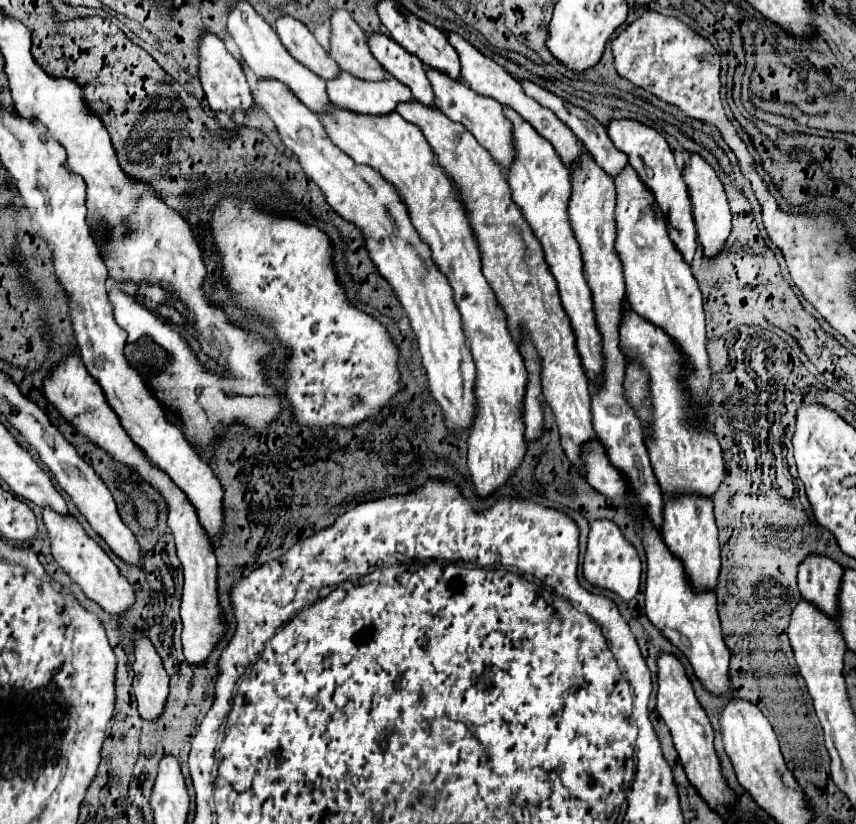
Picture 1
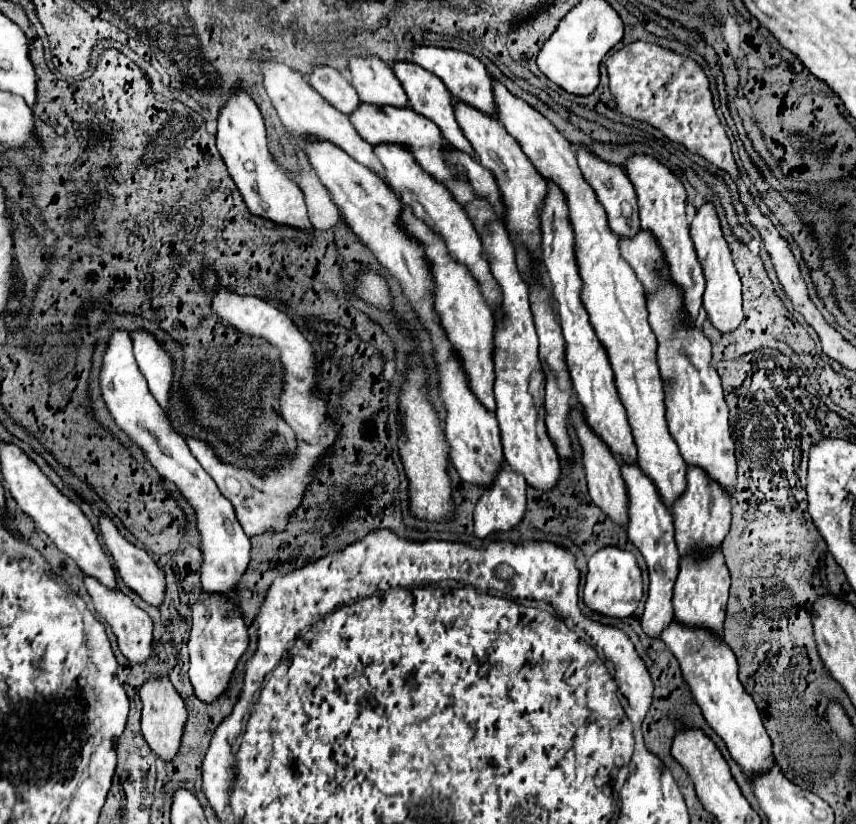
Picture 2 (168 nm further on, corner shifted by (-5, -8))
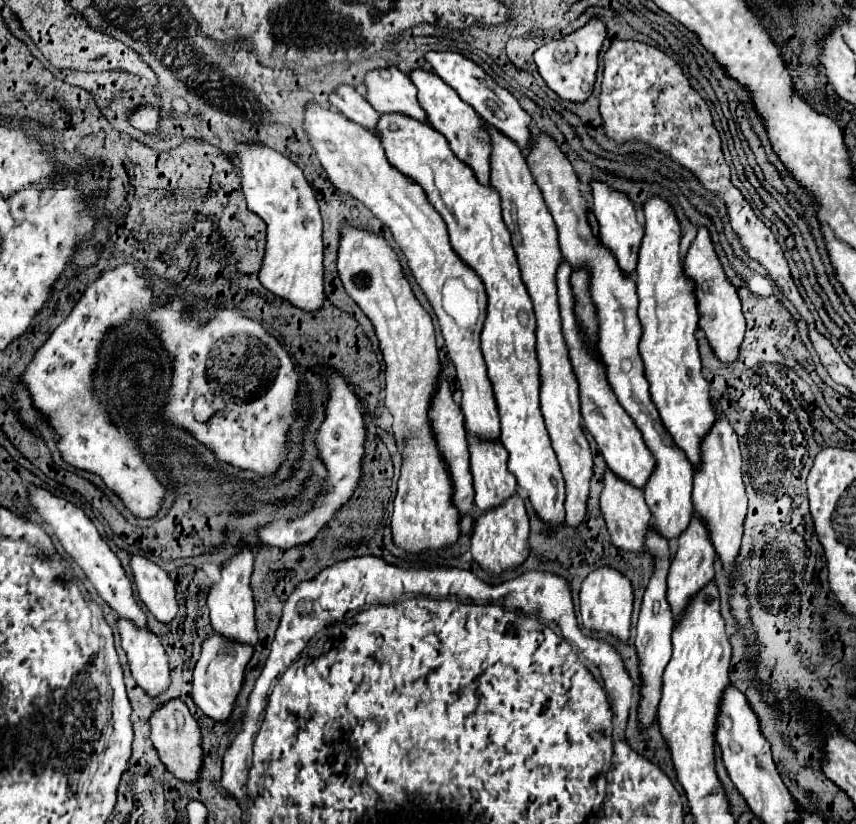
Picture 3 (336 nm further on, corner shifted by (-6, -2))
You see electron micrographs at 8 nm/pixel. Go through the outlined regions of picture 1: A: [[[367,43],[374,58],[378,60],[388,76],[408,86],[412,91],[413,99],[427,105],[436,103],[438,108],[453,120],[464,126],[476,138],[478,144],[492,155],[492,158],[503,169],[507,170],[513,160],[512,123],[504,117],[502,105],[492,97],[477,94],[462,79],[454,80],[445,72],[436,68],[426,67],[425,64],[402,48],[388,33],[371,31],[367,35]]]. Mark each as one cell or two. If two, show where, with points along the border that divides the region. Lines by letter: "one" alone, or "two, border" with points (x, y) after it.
A: two, border (427, 67), (425, 75), (435, 102)

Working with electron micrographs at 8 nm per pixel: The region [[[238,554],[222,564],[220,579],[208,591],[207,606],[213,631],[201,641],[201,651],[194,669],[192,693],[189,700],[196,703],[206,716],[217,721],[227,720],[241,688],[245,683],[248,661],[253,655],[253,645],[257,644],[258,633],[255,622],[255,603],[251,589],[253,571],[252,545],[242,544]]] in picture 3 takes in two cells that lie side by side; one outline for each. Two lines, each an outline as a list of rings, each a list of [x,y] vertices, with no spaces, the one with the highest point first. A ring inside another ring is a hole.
[[[242,544],[238,554],[222,564],[220,579],[212,584],[208,591],[207,606],[213,631],[222,633],[233,640],[243,644],[256,645],[258,633],[255,622],[255,603],[251,589],[251,574],[253,571],[252,545]]]
[[[216,631],[207,633],[201,641],[197,662],[191,666],[194,676],[191,675],[192,693],[189,700],[195,702],[206,716],[217,721],[227,720],[245,683],[248,661],[253,652],[253,645],[243,644]]]

